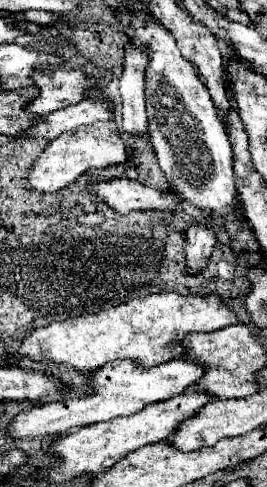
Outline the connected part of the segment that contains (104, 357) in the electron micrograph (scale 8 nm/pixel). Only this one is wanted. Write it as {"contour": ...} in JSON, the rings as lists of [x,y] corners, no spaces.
{"contour":[[[159,292],[151,296],[139,296],[133,298],[125,304],[119,304],[115,308],[101,308],[101,312],[89,312],[89,316],[77,316],[71,320],[63,322],[53,322],[45,328],[37,328],[31,334],[25,336],[19,354],[31,356],[33,360],[51,360],[51,362],[65,362],[77,370],[85,372],[95,372],[95,368],[101,368],[103,364],[117,360],[117,358],[127,358],[135,360],[139,364],[155,366],[163,364],[171,358],[177,358],[185,352],[183,348],[183,338],[191,332],[213,332],[223,326],[231,326],[237,322],[237,316],[231,306],[223,304],[219,294],[209,294],[209,296],[181,296],[177,292]]]}

